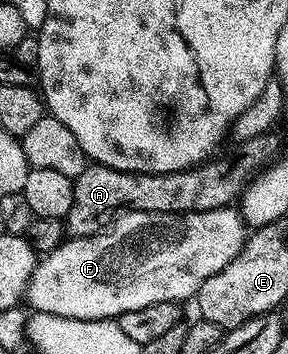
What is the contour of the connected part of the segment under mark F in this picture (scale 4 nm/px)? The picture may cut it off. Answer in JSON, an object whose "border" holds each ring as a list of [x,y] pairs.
{"border":[[[233,206],[212,209],[211,211],[189,211],[188,213],[144,213],[143,211],[127,211],[118,216],[106,230],[89,235],[88,237],[70,237],[61,243],[52,253],[41,256],[35,262],[34,272],[30,278],[30,284],[26,287],[25,302],[31,303],[31,308],[40,313],[52,313],[56,317],[68,317],[69,319],[114,319],[123,315],[128,309],[144,309],[144,305],[152,305],[160,301],[181,304],[182,299],[193,300],[197,296],[200,285],[212,277],[212,273],[220,273],[236,253],[245,245],[248,238],[248,227],[241,214]]]}

